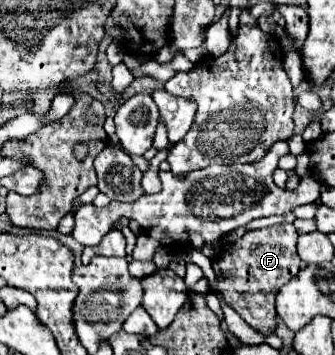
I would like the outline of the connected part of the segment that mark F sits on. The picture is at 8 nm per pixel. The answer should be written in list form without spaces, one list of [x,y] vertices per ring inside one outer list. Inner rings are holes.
[[[279,223],[263,229],[247,231],[243,237],[231,241],[229,251],[219,251],[213,257],[215,271],[215,291],[223,295],[223,301],[235,309],[243,321],[269,337],[277,327],[275,293],[291,277],[299,273],[303,261],[297,255],[297,229],[293,223]]]

